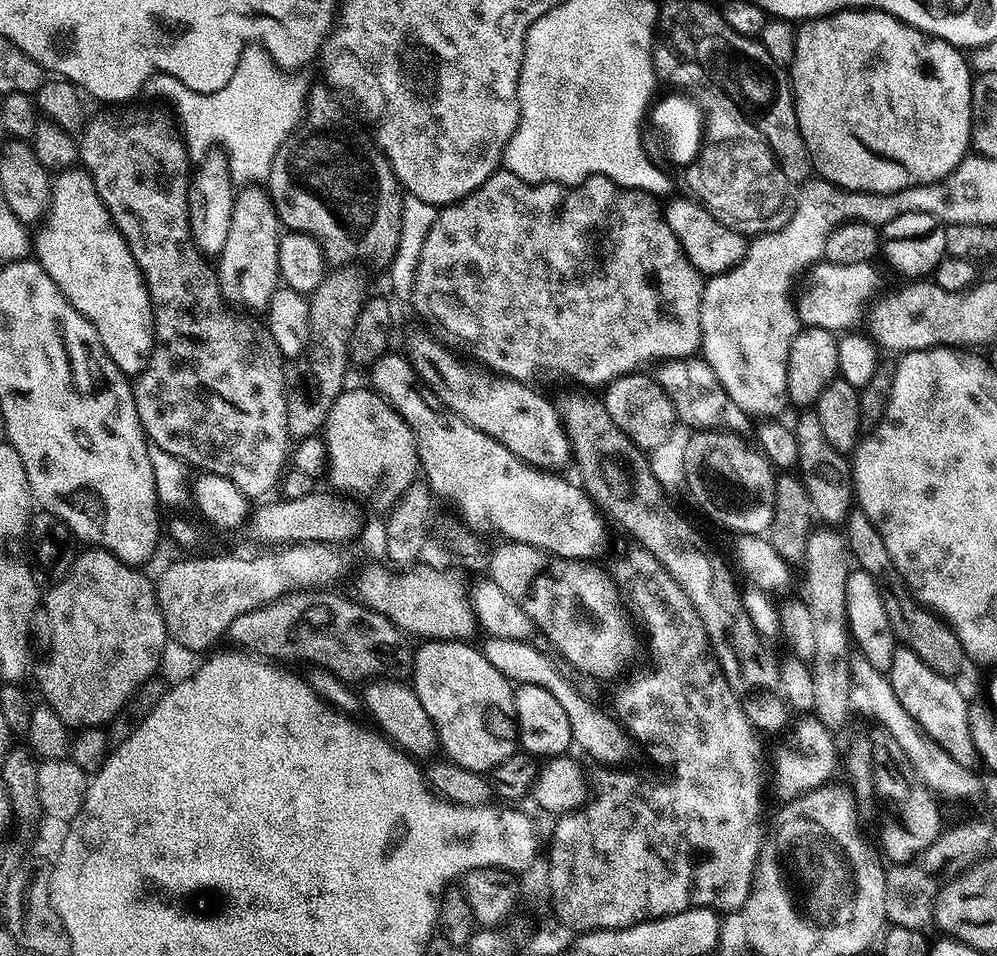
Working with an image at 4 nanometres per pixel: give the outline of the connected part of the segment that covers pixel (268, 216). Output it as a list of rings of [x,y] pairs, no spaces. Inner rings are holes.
[[[244,186],[237,191],[230,234],[226,234],[226,246],[222,246],[218,254],[220,291],[225,301],[246,304],[250,310],[267,309],[271,296],[281,283],[278,242],[282,235],[282,225],[276,216],[271,197],[263,187],[258,187]]]

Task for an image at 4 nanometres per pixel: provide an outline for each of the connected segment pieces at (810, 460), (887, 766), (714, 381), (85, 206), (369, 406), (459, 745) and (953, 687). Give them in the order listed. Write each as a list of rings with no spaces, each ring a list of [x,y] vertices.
[[[804,410],[799,413],[800,421],[794,424],[798,438],[798,472],[804,481],[804,489],[812,503],[813,513],[820,516],[825,525],[840,526],[847,521],[849,512],[854,508],[852,491],[852,465],[845,453],[834,450],[818,422],[815,411]]]
[[[884,734],[875,737],[872,746],[872,790],[875,799],[885,800],[889,810],[896,815],[896,824],[881,826],[881,845],[879,844],[882,852],[884,847],[883,855],[885,857],[888,855],[893,865],[907,864],[940,836],[942,824],[940,824],[940,810],[935,804],[937,801],[923,787],[914,783],[913,777],[902,767],[901,757],[894,751],[893,745]]]
[[[689,358],[687,360],[666,360],[654,372],[654,378],[666,390],[676,407],[677,417],[684,420],[696,430],[727,430],[737,434],[748,434],[753,431],[753,421],[726,394],[722,382],[714,374],[714,370],[703,358]]]
[[[65,167],[51,181],[50,199],[46,215],[43,217],[40,229],[34,232],[34,256],[50,274],[50,278],[62,290],[62,294],[98,330],[98,338],[102,338],[102,346],[106,354],[122,370],[125,376],[135,378],[148,364],[152,348],[156,344],[156,323],[152,313],[152,299],[148,293],[148,284],[144,280],[130,246],[124,236],[116,229],[108,207],[102,202],[98,190],[92,181],[92,175],[83,167]]]
[[[371,387],[365,388],[352,388],[340,393],[340,397],[334,402],[334,406],[328,415],[328,421],[324,423],[322,429],[322,439],[328,446],[328,456],[330,459],[330,476],[332,472],[332,480],[340,488],[349,488],[352,492],[393,492],[399,494],[406,490],[411,483],[415,482],[418,478],[418,469],[421,467],[420,455],[416,452],[416,439],[410,430],[410,426],[405,422],[403,417],[399,415],[392,408],[392,405],[380,395],[379,392],[373,390]]]
[[[430,640],[419,645],[414,652],[414,691],[426,706],[426,714],[436,727],[442,752],[457,768],[488,774],[518,752],[520,727],[516,721],[514,685],[488,661],[479,647],[459,640]]]
[[[903,646],[897,647],[886,678],[898,697],[898,702],[902,702],[906,709],[906,714],[910,714],[910,718],[918,722],[925,736],[938,742],[938,746],[942,746],[942,750],[946,750],[946,754],[950,754],[950,758],[958,762],[958,766],[973,770],[981,767],[980,755],[974,748],[974,738],[970,738],[969,701],[964,700],[955,679],[930,670],[930,666],[926,666],[926,662],[922,662],[918,654],[914,654],[914,650]]]

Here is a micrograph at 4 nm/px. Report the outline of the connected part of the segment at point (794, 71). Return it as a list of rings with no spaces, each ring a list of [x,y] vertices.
[[[856,10],[833,12],[831,16],[817,16],[814,20],[805,20],[797,27],[796,30],[796,49],[794,50],[794,58],[790,65],[790,83],[792,86],[792,94],[796,102],[796,117],[798,118],[798,126],[800,133],[804,139],[804,144],[808,148],[808,159],[811,167],[814,169],[815,175],[822,180],[828,180],[832,184],[837,184],[840,188],[845,188],[851,192],[893,192],[894,190],[906,190],[910,186],[922,186],[923,184],[937,184],[938,181],[944,180],[948,175],[960,165],[965,156],[969,155],[970,145],[972,142],[972,82],[973,73],[969,71],[970,64],[966,59],[965,53],[956,45],[946,42],[937,36],[926,35],[922,30],[918,30],[914,26],[910,26],[906,22],[902,22],[896,16],[891,16],[879,10]]]

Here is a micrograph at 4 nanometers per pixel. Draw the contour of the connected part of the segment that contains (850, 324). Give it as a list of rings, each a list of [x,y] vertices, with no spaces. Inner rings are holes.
[[[817,262],[803,273],[799,281],[800,293],[795,293],[796,316],[801,325],[821,328],[840,334],[852,330],[861,323],[866,305],[873,299],[872,279],[876,272],[871,263],[867,264],[829,264]]]

